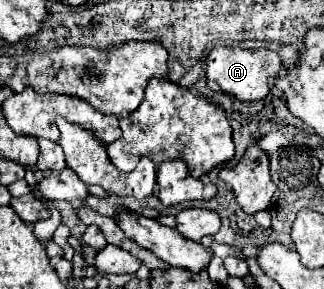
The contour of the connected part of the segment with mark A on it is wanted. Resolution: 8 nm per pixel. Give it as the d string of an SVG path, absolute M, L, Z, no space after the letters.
M213 48L205 62L205 74L207 74L207 86L215 92L231 94L245 102L257 102L263 100L269 94L267 80L271 76L277 76L283 68L279 54L271 50L245 50L245 48Z

